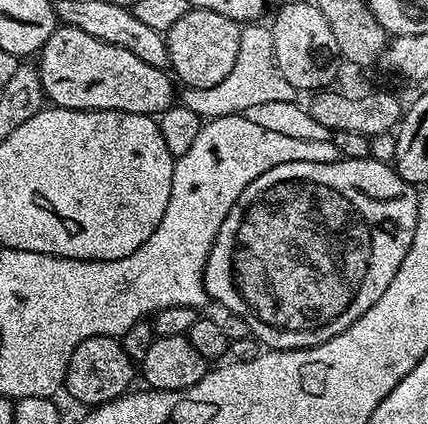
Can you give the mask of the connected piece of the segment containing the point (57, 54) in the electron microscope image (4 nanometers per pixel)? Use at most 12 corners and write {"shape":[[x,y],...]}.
{"shape":[[56,25],[37,55],[46,101],[158,116],[167,70]]}

